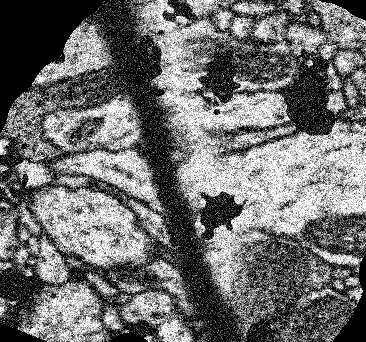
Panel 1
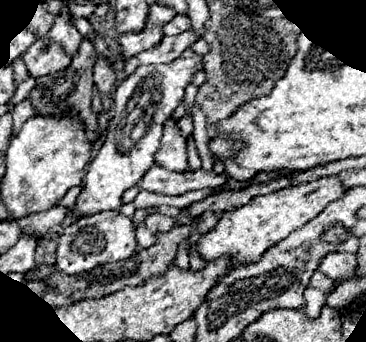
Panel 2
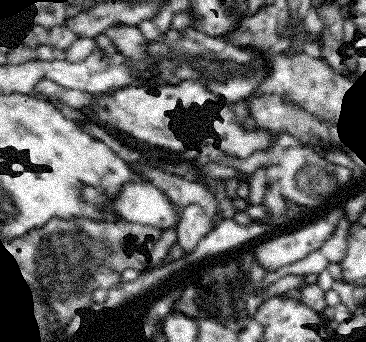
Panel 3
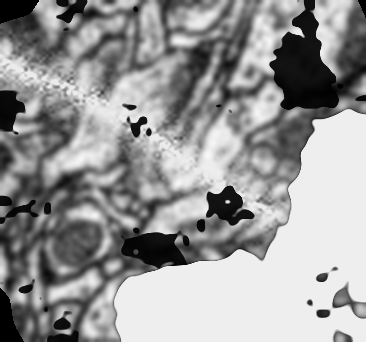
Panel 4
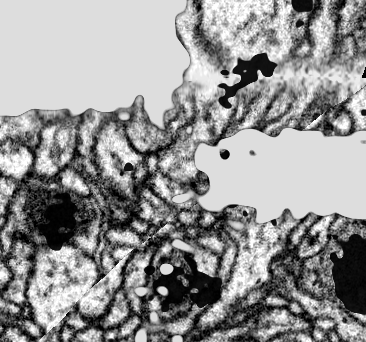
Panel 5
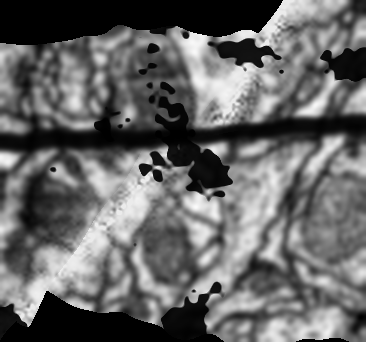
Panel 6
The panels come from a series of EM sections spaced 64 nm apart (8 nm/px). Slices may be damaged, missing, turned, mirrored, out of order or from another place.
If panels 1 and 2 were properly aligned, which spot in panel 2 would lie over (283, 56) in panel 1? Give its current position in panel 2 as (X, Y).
(348, 238)

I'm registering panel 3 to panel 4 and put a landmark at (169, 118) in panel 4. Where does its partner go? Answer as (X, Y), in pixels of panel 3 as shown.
(174, 145)

